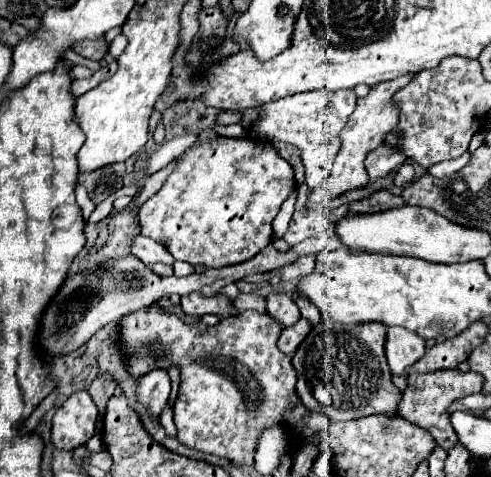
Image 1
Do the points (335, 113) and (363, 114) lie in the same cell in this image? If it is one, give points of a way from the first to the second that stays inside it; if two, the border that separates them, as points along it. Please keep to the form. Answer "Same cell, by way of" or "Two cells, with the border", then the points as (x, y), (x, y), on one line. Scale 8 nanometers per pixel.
Two cells, with the border (316, 190), (331, 175), (332, 167), (340, 148), (341, 132), (356, 108), (357, 98)

